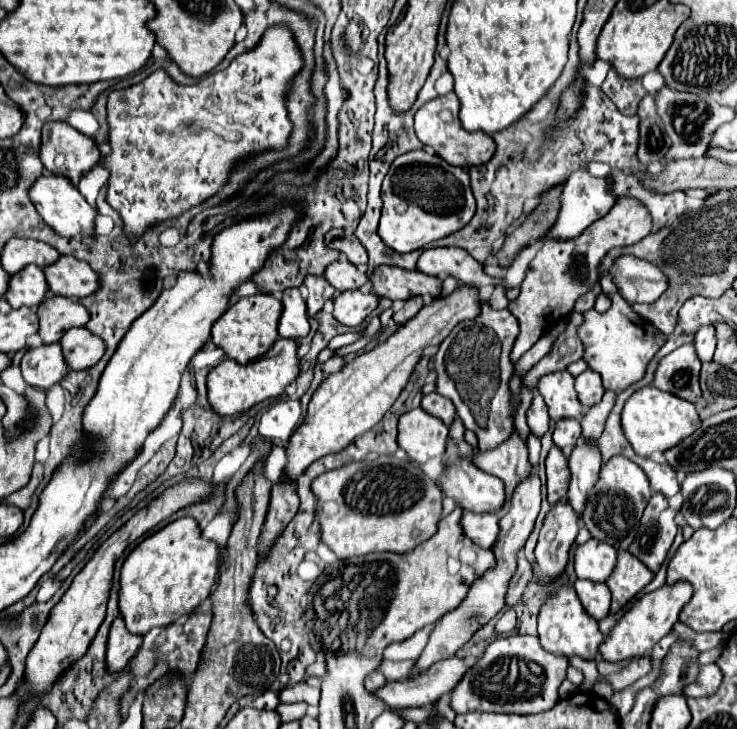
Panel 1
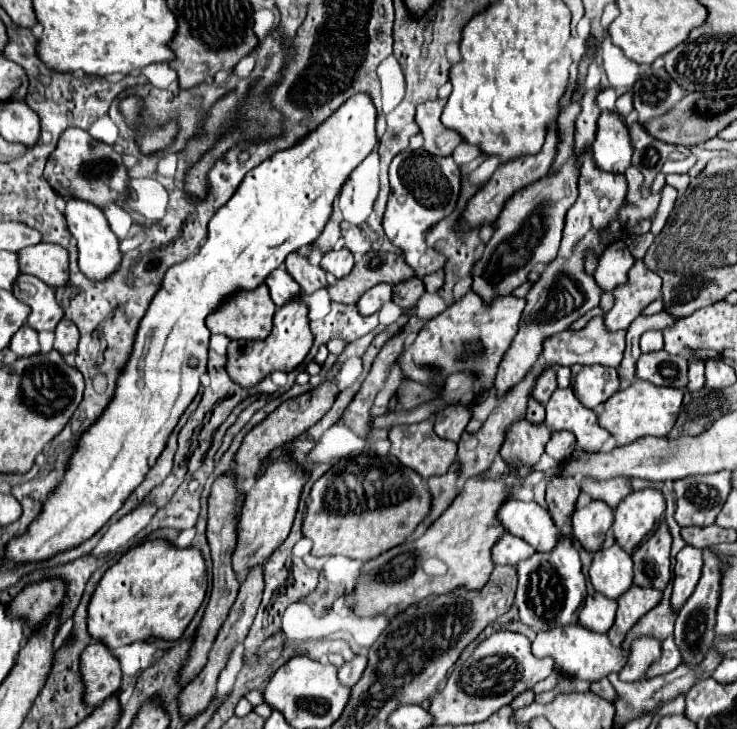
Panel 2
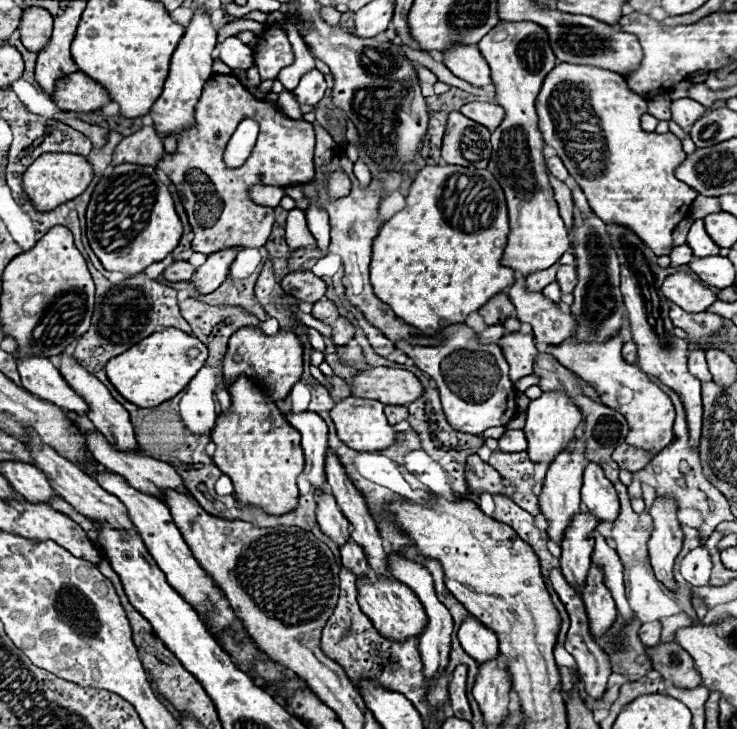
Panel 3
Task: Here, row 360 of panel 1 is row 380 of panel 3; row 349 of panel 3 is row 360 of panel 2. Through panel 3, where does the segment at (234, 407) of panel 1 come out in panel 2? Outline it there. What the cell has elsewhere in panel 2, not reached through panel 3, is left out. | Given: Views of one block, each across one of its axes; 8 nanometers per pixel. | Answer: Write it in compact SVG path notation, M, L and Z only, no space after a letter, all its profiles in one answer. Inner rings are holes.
M300 294L298 298L290 298L284 306L280 306L276 310L274 328L268 338L252 340L252 342L230 340L226 370L228 370L230 378L234 378L234 382L238 382L240 386L254 386L274 370L288 372L288 370L300 366L302 360L308 356L312 342L314 342L314 336L310 332L308 306L304 302L304 296Z

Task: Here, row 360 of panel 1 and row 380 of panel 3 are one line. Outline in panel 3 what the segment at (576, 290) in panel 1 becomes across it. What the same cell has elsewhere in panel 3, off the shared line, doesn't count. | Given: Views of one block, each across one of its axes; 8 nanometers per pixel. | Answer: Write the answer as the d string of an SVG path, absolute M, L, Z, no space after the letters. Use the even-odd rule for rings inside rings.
M520 332L506 334L498 340L498 346L502 346L502 354L504 354L506 362L510 364L512 382L532 374L534 356L538 354L534 344L536 344L536 340L532 334L520 334Z

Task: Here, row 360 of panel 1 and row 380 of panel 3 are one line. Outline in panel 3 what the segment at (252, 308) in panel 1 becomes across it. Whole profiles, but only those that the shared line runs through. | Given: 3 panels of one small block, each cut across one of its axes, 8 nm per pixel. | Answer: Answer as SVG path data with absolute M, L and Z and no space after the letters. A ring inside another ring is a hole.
M240 376L232 386L230 386L230 396L232 396L232 410L230 414L220 414L216 420L216 426L212 430L212 442L216 444L214 452L214 464L230 476L234 484L234 498L238 506L254 506L264 510L270 516L286 514L286 510L294 510L298 506L298 486L296 478L304 470L304 452L300 448L300 434L294 430L286 418L280 414L274 402L268 400L268 394L252 382L248 376Z

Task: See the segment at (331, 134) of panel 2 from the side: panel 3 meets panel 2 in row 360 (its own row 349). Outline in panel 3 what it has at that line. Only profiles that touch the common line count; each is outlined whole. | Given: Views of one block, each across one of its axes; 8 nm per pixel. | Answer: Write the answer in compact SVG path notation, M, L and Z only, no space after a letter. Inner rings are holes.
M164 328L150 334L130 350L110 358L106 364L106 376L128 402L140 408L152 408L182 392L196 376L196 372L204 366L206 358L208 350L198 338L176 328Z

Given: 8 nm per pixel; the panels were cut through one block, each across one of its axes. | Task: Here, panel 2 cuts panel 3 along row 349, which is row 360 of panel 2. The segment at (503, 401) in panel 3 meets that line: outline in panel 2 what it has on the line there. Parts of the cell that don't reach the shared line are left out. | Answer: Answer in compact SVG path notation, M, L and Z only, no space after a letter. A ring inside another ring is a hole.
M468 292L462 300L446 308L440 316L426 322L426 326L418 332L416 340L402 350L398 358L402 374L422 384L442 384L446 376L454 372L476 370L480 380L478 388L490 388L490 382L494 382L496 376L498 362L502 360L504 352L508 350L512 338L518 332L518 322L524 306L526 300L512 294L494 298L494 306L482 306L482 298L478 298L478 294L474 292ZM432 364L442 370L438 376L432 376L428 372L426 366Z

